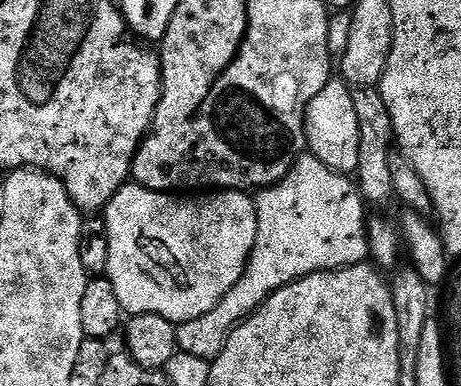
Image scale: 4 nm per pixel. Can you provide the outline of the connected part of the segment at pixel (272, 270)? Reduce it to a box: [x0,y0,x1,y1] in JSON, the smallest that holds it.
[177,153,370,360]

